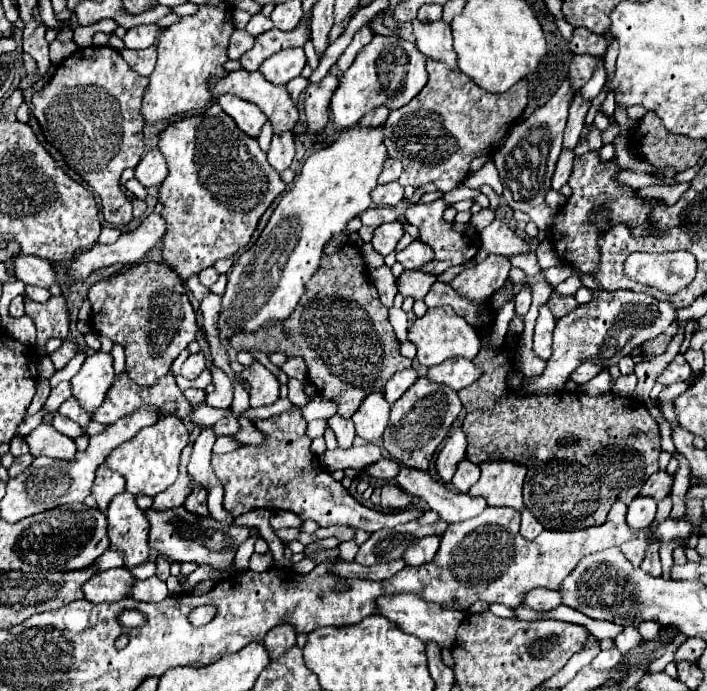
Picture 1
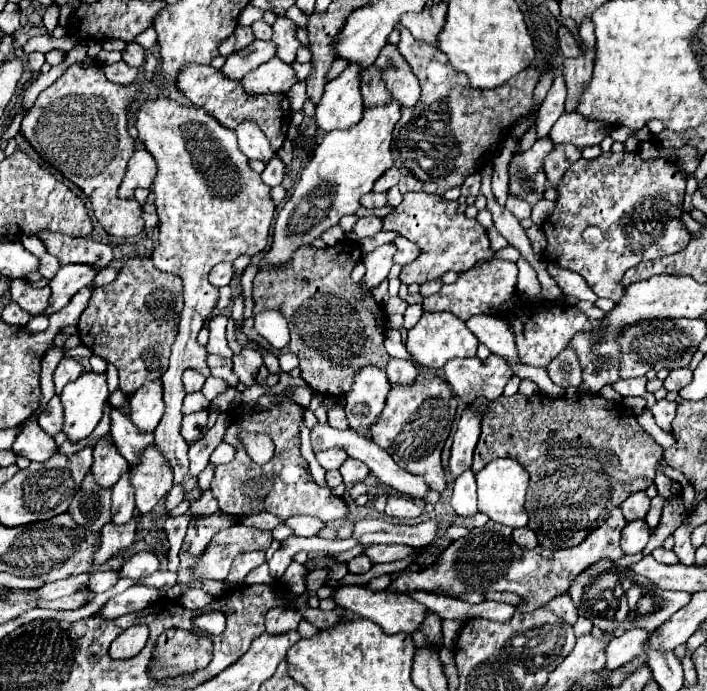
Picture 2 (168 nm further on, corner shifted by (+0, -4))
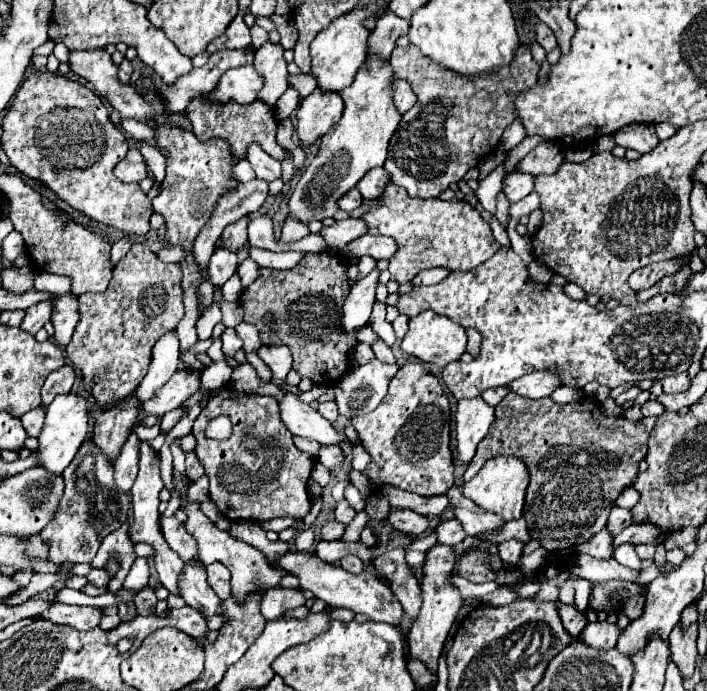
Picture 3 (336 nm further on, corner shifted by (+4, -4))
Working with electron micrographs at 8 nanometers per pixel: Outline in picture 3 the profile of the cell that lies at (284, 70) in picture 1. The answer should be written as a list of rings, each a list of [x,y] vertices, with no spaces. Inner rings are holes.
[[[248,64],[248,66],[226,70],[218,80],[216,88],[206,94],[206,100],[212,104],[236,102],[246,106],[256,100],[256,90],[260,90],[260,76]]]

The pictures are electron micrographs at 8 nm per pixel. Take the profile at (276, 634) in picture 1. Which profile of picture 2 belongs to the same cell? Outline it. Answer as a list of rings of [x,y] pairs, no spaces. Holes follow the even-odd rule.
[[[272,608],[266,614],[266,632],[276,636],[276,634],[286,634],[298,628],[300,624],[300,614],[296,614],[296,610],[288,610],[288,608]]]

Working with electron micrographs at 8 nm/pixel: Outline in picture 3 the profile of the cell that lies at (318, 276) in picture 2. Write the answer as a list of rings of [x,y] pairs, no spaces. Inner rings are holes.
[[[328,252],[306,254],[306,258],[292,270],[268,270],[260,268],[260,276],[254,284],[244,288],[240,304],[244,308],[244,322],[256,324],[260,340],[266,346],[284,344],[292,352],[292,368],[300,378],[308,378],[314,384],[332,386],[348,372],[348,352],[354,348],[356,334],[336,334],[336,322],[340,322],[340,306],[350,292],[346,278],[346,264]],[[272,312],[272,330],[264,322],[264,316]]]

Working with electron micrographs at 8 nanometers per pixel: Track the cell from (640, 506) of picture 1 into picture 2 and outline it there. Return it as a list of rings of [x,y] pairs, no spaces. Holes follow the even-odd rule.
[[[632,520],[626,524],[626,528],[622,530],[622,546],[626,554],[636,554],[640,550],[644,550],[644,546],[648,544],[650,538],[650,528],[646,524],[646,520]]]

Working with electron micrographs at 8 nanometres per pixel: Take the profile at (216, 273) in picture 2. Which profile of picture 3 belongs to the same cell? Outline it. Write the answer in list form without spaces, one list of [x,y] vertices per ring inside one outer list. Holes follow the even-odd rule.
[[[226,248],[214,250],[214,256],[210,260],[210,276],[216,286],[222,286],[238,268],[238,256]]]

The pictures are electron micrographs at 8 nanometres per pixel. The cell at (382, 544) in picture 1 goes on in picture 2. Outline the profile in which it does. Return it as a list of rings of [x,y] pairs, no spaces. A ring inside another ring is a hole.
[[[360,554],[360,556],[356,556],[356,558],[352,558],[350,562],[348,562],[348,570],[352,572],[352,574],[364,574],[364,572],[368,572],[372,568],[372,560],[368,558],[368,556],[364,556],[364,554]]]

